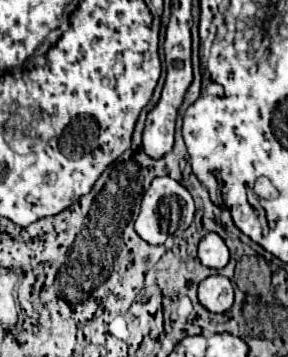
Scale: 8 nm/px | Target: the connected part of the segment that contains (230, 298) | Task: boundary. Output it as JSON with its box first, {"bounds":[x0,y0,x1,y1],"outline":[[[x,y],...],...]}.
{"bounds":[198,275,234,313],"outline":[[[222,275],[206,277],[198,287],[198,301],[210,313],[226,313],[234,303],[234,289],[230,279]]]}

